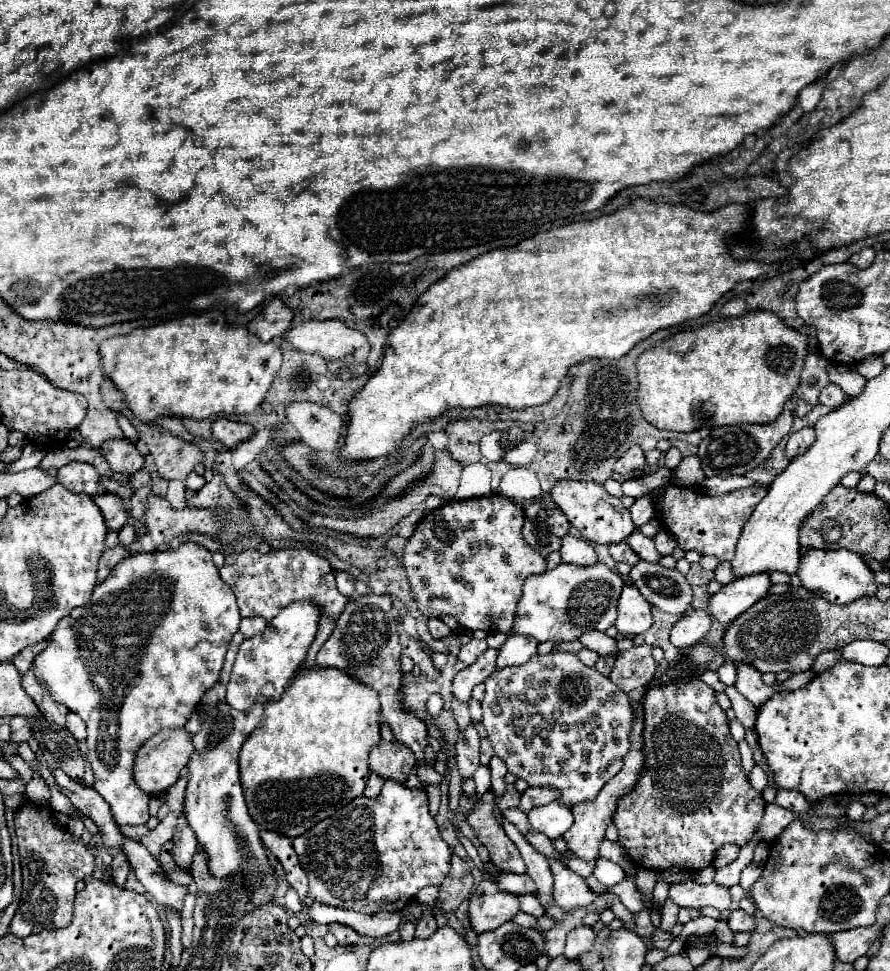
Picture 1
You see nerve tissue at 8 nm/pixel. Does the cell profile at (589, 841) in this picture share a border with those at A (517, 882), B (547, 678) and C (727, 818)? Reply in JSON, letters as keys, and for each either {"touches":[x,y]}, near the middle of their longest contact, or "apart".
{"A":"apart","B":{"touches":[622,766]},"C":{"touches":[641,763]}}

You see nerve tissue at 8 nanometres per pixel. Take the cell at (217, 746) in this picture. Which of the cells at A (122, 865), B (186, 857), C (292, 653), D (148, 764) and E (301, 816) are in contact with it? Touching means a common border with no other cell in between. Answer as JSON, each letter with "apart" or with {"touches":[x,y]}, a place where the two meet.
{"A":"apart","B":{"touches":[192,830]},"C":{"touches":[240,710]},"D":{"touches":[192,752]},"E":{"touches":[239,773]}}

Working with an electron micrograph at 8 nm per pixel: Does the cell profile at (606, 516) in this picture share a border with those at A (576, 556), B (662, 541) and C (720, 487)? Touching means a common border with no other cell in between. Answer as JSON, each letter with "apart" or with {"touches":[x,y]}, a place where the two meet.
{"A":{"touches":[587,540]},"B":"apart","C":"apart"}

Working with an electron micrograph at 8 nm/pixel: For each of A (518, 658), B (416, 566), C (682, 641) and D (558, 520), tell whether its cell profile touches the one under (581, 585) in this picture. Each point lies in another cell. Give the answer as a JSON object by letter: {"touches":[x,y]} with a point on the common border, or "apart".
{"A":{"touches":[525,635]},"B":{"touches":[520,596]},"C":"apart","D":"apart"}

